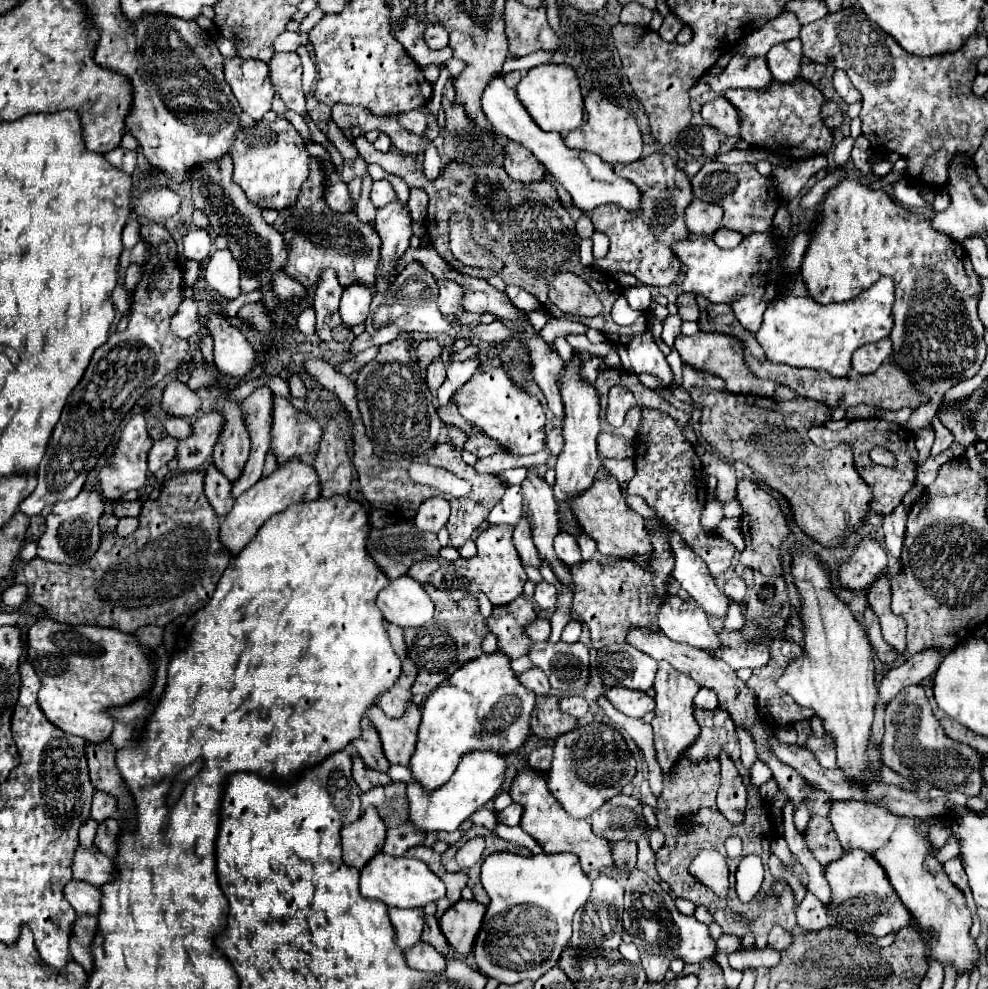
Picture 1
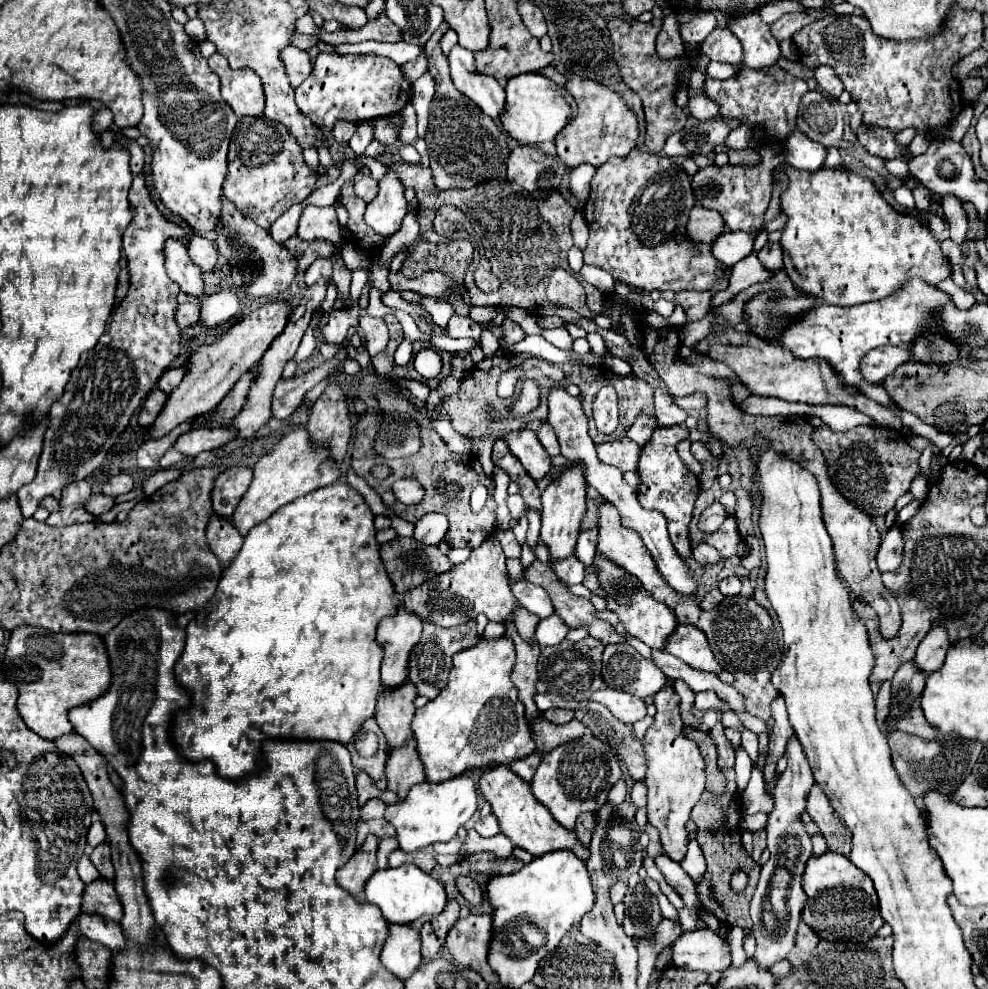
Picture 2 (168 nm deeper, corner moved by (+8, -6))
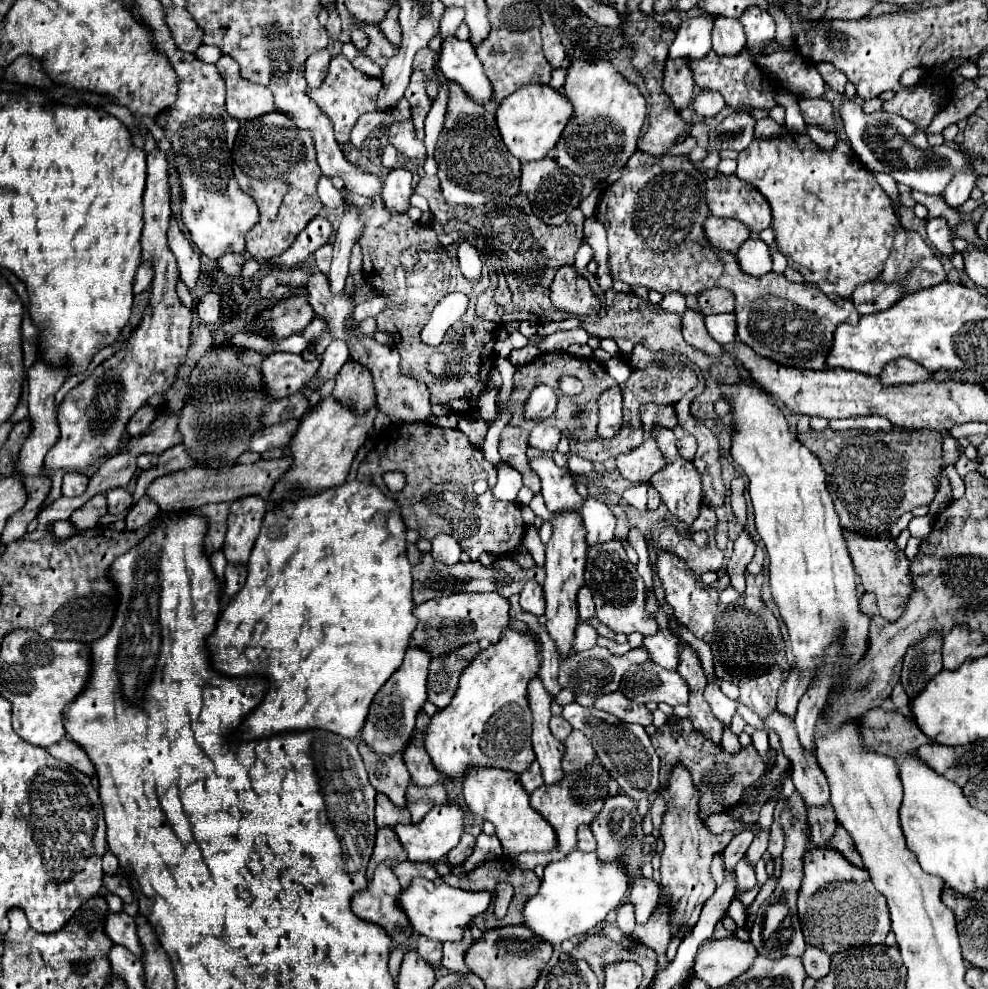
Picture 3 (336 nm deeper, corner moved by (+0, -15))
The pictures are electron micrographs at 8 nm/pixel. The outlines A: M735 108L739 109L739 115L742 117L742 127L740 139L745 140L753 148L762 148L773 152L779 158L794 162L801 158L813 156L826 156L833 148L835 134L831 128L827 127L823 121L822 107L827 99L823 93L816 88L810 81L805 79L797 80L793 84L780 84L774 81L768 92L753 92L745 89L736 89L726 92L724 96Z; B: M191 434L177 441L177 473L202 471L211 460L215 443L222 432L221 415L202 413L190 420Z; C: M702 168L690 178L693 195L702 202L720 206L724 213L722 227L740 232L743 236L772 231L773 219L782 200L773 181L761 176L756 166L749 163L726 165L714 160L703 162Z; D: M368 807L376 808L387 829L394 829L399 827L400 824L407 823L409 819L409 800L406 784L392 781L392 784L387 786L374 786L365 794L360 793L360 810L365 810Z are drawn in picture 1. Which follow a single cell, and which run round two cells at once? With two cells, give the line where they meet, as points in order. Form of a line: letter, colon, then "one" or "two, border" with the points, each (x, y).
A: one
B: one
C: one
D: one

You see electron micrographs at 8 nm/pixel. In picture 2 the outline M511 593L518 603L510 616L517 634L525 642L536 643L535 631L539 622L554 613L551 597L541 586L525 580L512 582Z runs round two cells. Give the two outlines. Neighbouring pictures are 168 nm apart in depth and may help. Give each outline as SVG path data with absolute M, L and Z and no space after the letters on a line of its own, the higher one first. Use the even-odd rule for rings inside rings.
M525 580L512 582L511 593L515 596L518 605L539 618L544 619L554 613L551 597L541 586Z
M518 605L518 607L512 611L512 615L510 616L510 620L514 622L519 637L521 637L523 641L530 643L536 643L535 631L541 619L542 618L532 614L521 605Z

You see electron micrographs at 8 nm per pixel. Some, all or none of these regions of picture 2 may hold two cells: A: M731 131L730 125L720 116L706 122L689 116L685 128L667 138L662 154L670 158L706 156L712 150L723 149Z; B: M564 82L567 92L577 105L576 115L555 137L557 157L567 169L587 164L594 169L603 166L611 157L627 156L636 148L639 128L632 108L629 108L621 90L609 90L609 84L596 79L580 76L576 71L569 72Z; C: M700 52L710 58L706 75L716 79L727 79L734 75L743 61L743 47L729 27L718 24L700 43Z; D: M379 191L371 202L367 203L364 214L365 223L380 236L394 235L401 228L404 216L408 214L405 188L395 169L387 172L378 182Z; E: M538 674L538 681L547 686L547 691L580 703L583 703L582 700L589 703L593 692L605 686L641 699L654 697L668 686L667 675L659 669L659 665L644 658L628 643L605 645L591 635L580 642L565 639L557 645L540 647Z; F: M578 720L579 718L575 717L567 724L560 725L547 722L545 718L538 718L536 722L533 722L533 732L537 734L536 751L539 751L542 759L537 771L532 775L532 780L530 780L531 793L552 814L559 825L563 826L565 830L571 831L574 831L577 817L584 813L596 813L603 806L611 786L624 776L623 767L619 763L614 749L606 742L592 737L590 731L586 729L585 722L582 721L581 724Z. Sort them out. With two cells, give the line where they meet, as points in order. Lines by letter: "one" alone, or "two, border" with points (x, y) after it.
A: one
B: one
C: two, border (710, 61), (718, 60), (732, 64), (736, 68)
D: one
E: two, border (606, 645), (601, 662), (601, 675), (605, 685)
F: two, border (587, 730), (582, 735), (565, 741), (542, 755)

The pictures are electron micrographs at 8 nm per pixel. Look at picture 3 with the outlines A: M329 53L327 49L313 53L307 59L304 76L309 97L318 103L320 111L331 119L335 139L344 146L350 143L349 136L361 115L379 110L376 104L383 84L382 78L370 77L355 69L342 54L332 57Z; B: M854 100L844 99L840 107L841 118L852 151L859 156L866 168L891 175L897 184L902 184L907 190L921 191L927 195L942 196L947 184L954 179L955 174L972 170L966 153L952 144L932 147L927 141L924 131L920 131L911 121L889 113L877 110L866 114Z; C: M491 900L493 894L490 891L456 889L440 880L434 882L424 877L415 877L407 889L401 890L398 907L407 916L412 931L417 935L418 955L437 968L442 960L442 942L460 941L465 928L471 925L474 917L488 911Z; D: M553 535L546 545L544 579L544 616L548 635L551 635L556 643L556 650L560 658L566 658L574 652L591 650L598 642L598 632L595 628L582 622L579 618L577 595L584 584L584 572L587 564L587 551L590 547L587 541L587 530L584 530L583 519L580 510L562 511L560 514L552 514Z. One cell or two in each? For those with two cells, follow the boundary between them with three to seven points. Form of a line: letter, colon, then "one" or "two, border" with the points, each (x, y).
A: two, border (332, 57), (328, 62), (327, 72), (321, 84), (309, 89)
B: one
C: two, border (417, 936), (423, 935), (441, 942)
D: two, border (580, 620), (573, 633), (573, 650)

